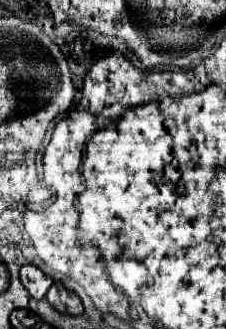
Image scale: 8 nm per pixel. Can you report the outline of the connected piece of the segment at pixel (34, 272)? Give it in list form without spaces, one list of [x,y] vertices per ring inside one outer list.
[[[25,265],[21,269],[21,283],[23,283],[23,287],[29,291],[29,295],[33,299],[43,299],[45,293],[49,291],[49,287],[53,285],[53,279],[47,277],[39,267]]]

